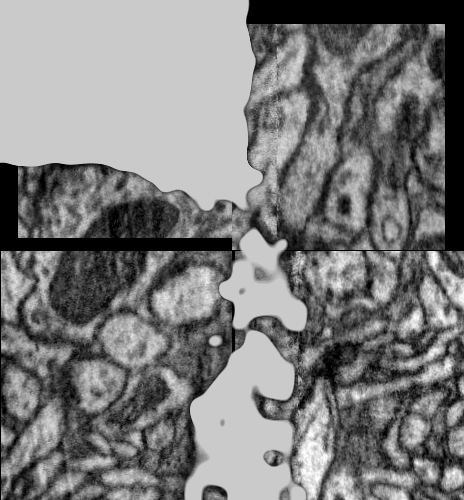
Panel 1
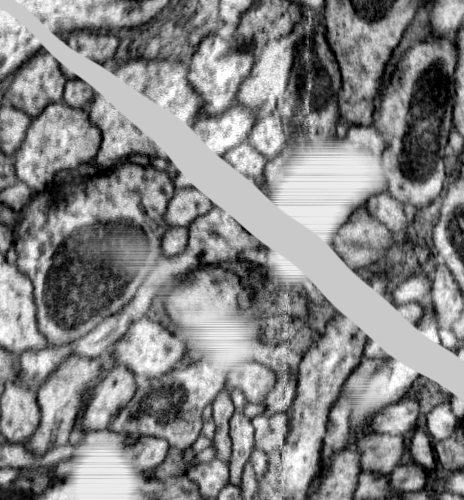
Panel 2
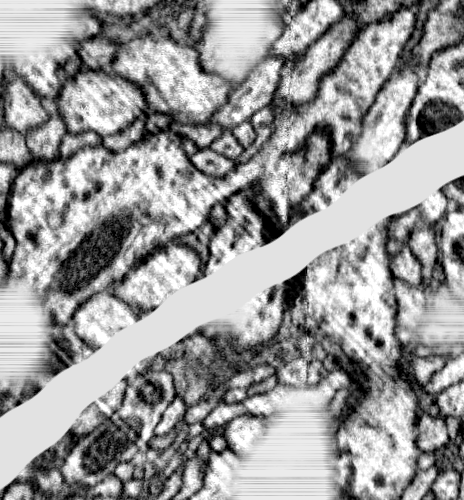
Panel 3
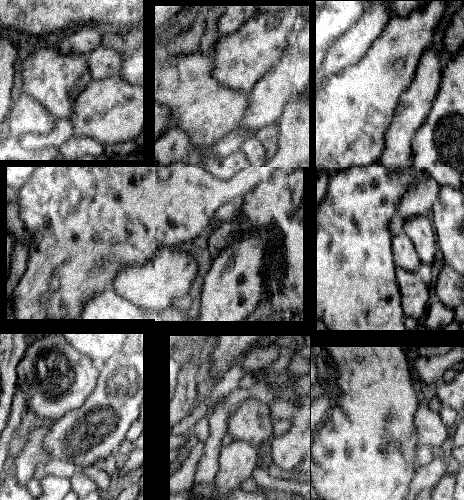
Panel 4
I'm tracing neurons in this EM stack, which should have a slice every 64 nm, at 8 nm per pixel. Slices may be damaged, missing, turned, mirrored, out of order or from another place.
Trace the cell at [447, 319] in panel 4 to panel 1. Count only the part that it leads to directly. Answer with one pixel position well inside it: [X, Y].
[409, 328]

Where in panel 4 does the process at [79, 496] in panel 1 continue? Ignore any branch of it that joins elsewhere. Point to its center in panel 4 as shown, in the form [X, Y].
[138, 457]

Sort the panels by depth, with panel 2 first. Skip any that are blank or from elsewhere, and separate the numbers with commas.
2, 1, 3, 4

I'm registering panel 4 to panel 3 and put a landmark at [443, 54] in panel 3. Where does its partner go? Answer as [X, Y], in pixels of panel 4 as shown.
[457, 66]

